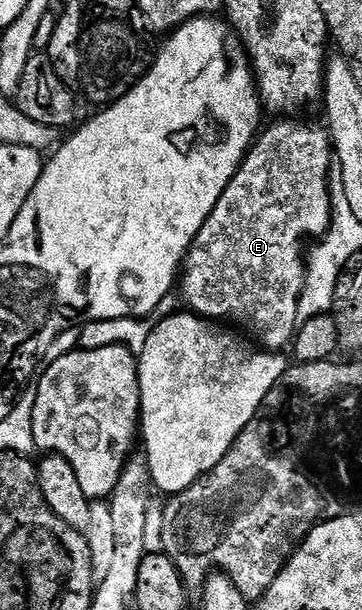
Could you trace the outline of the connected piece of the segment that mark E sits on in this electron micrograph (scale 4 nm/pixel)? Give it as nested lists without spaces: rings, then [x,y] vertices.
[[[277,120],[273,127],[268,130],[268,128],[262,129],[260,131],[259,137],[254,141],[253,145],[250,146],[249,150],[245,153],[245,159],[241,162],[241,167],[235,172],[235,176],[231,180],[231,184],[227,184],[227,188],[223,192],[223,196],[219,196],[219,204],[215,204],[215,208],[211,212],[211,216],[207,216],[207,220],[203,224],[203,228],[198,232],[196,240],[194,240],[192,246],[189,247],[188,254],[185,255],[183,259],[183,273],[179,278],[179,290],[181,286],[181,294],[180,297],[183,299],[185,297],[185,302],[190,311],[195,314],[201,315],[202,318],[207,318],[210,320],[225,320],[221,318],[230,318],[231,321],[234,322],[232,325],[234,327],[242,326],[243,329],[246,330],[244,333],[248,335],[250,339],[257,338],[256,345],[258,347],[264,348],[270,352],[281,352],[286,349],[292,343],[296,332],[297,327],[299,325],[297,321],[297,313],[299,312],[299,300],[301,299],[301,293],[303,292],[303,288],[305,287],[305,258],[303,257],[303,250],[301,254],[301,245],[304,244],[305,238],[313,238],[316,239],[318,236],[324,235],[326,231],[328,231],[334,217],[333,217],[333,197],[329,195],[329,175],[331,173],[331,167],[329,167],[329,161],[332,163],[335,158],[335,150],[331,145],[331,134],[328,129],[324,125],[316,126],[313,122],[293,122],[297,120]]]

